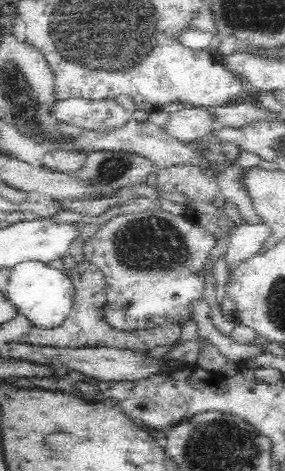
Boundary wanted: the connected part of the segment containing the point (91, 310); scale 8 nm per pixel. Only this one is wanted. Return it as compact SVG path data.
M86 258L84 261L76 262L76 265L68 271L69 278L74 284L74 295L72 305L68 309L68 315L62 319L58 327L40 327L33 325L26 335L18 339L18 344L31 346L62 348L64 346L81 347L133 347L140 351L154 349L158 345L174 344L180 337L183 324L178 323L171 315L164 315L164 319L152 327L136 327L136 329L116 329L108 323L105 314L107 302L108 280L104 272L90 263Z

